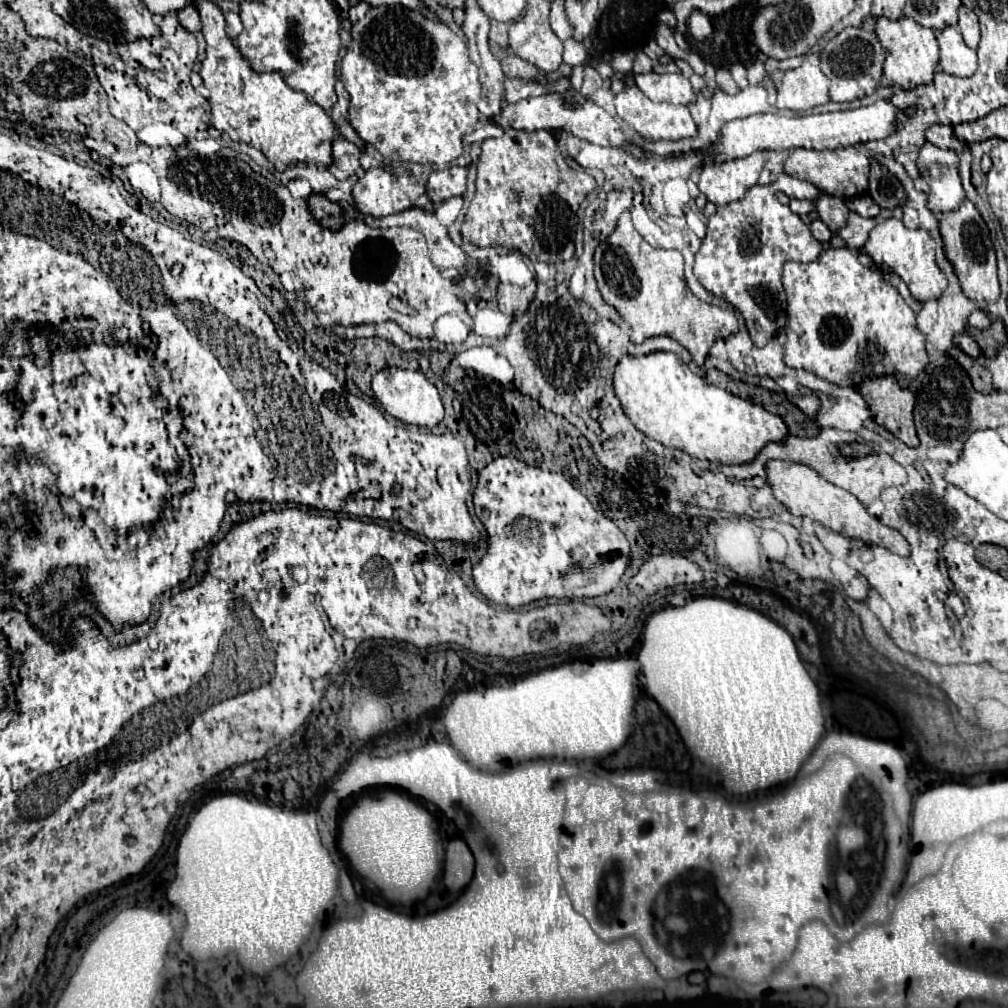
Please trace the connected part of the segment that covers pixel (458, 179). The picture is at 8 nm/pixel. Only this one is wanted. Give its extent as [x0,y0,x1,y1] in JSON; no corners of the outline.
[427,166,467,204]

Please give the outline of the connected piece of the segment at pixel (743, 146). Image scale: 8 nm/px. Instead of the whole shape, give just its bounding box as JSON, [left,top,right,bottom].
[709,100,895,162]

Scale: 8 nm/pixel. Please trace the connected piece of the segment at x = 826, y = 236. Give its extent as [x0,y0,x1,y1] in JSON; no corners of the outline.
[809,218,833,244]

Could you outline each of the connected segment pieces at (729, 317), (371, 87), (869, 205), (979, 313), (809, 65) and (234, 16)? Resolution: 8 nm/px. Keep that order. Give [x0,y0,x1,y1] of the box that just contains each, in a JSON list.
[[595,212,739,366],[341,6,481,164],[847,194,881,218],[969,310,991,330],[777,54,829,112],[225,12,243,40]]

